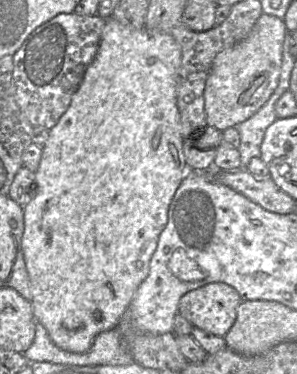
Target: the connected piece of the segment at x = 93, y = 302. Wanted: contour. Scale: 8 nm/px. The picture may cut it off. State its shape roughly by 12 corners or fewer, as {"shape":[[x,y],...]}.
{"shape":[[107,18],[23,207],[36,322],[84,353],[189,170],[173,36]]}

